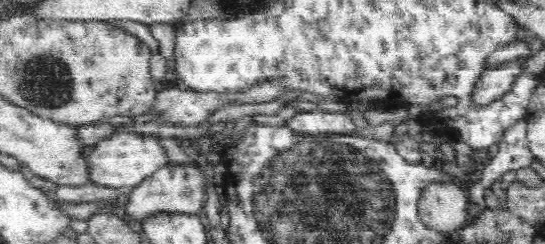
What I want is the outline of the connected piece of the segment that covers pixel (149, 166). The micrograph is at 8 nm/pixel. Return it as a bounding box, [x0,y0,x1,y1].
[88,132,172,186]

